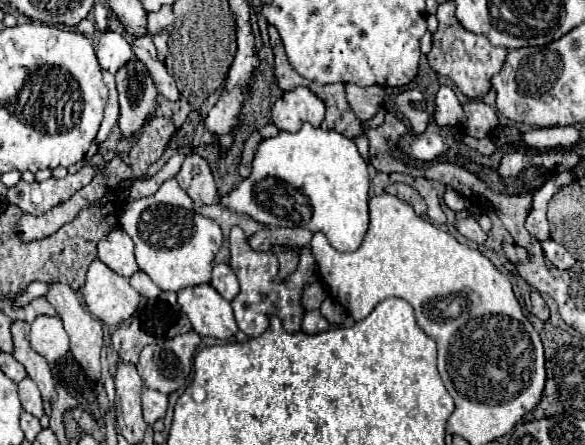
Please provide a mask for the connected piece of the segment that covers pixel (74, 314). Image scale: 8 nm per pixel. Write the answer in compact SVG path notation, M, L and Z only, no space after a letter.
M49 282L49 292L45 294L47 302L57 310L57 316L63 320L65 332L69 334L71 340L71 352L75 356L75 360L85 368L85 372L89 374L91 380L99 380L101 374L101 366L99 366L99 354L101 354L101 346L103 346L103 328L101 328L101 320L95 318L79 300L77 294L63 282Z

